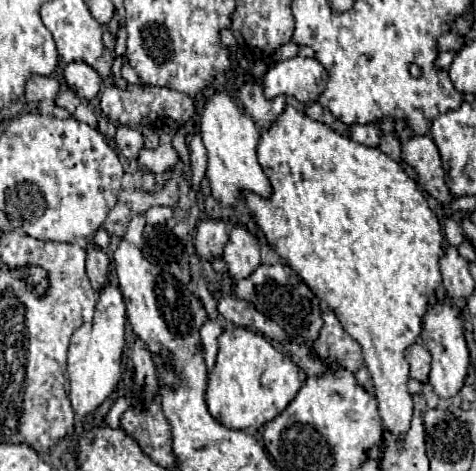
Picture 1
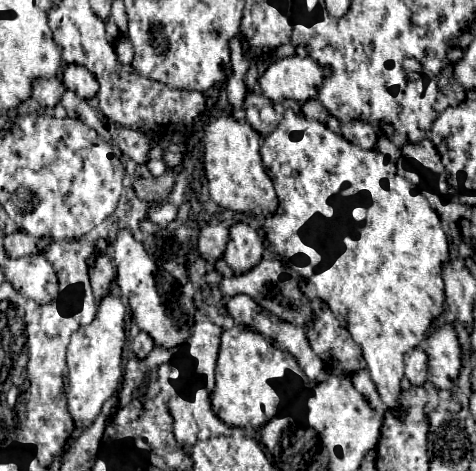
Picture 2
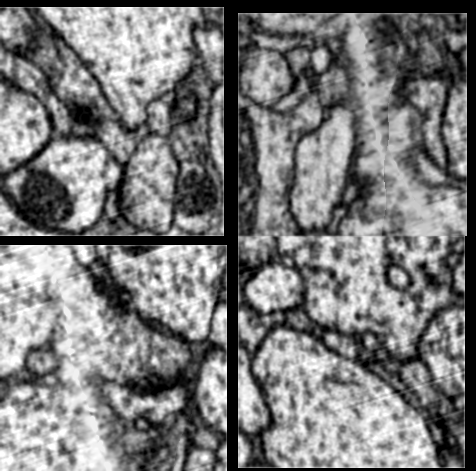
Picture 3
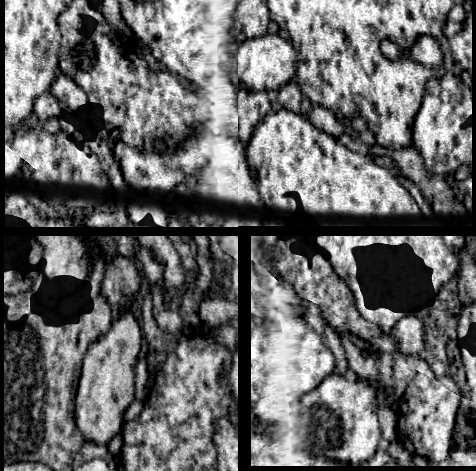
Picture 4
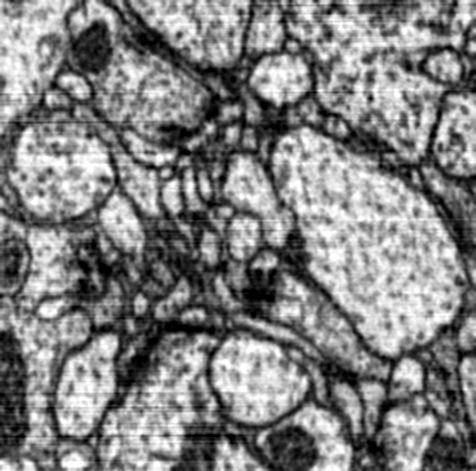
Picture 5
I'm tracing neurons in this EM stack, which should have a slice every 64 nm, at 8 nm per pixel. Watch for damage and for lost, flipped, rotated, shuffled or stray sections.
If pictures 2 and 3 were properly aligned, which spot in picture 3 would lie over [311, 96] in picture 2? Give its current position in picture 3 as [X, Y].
[299, 305]

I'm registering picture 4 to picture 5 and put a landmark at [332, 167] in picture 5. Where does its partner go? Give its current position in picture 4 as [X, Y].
[313, 162]

